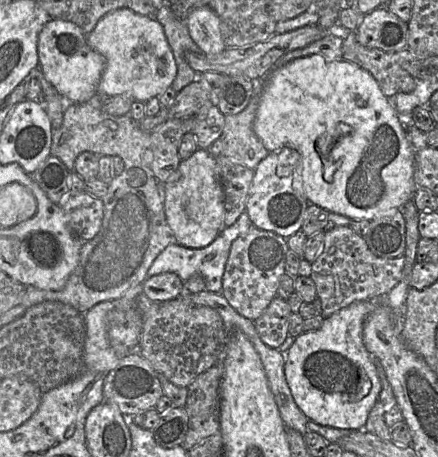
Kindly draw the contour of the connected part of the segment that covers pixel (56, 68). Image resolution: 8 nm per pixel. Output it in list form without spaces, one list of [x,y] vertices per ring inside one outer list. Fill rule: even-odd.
[[[51,19],[38,35],[39,66],[44,77],[72,103],[84,103],[97,94],[105,59],[90,48],[87,35],[72,21]]]

